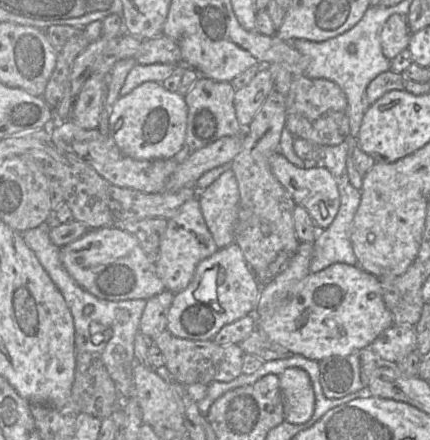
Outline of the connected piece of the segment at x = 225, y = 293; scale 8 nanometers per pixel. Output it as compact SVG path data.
M232 243L221 248L202 260L197 265L189 285L183 291L175 293L167 315L166 330L183 339L213 340L224 326L247 315L253 315L261 286L237 244Z

